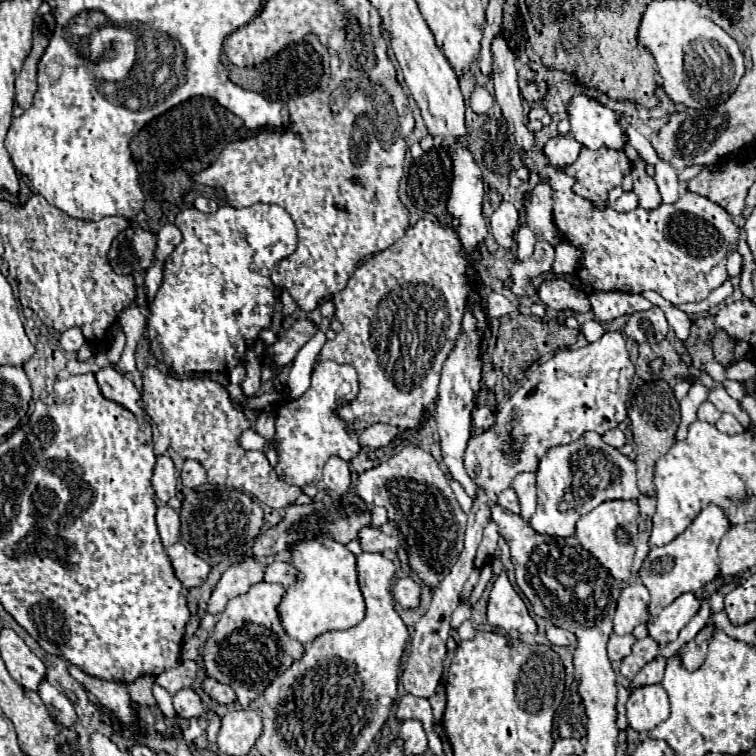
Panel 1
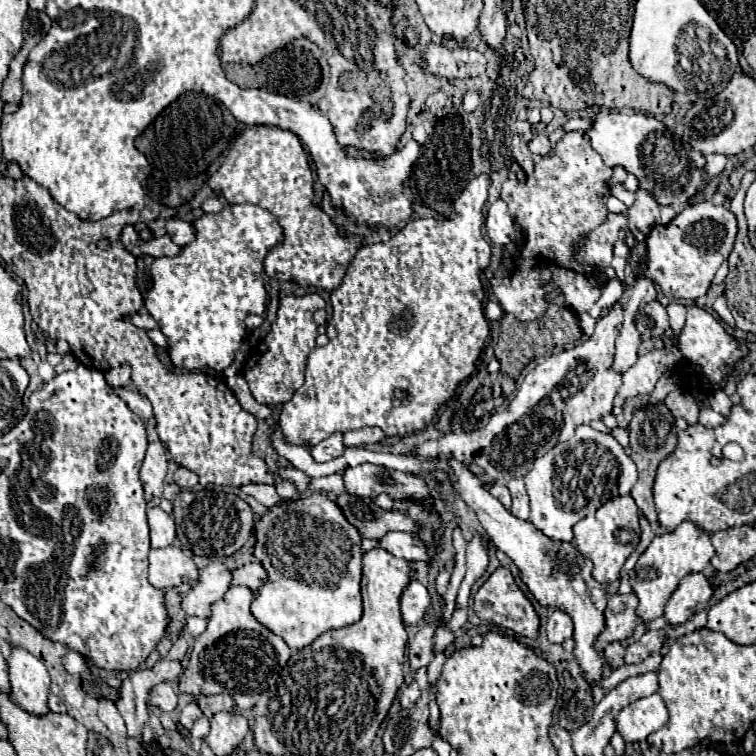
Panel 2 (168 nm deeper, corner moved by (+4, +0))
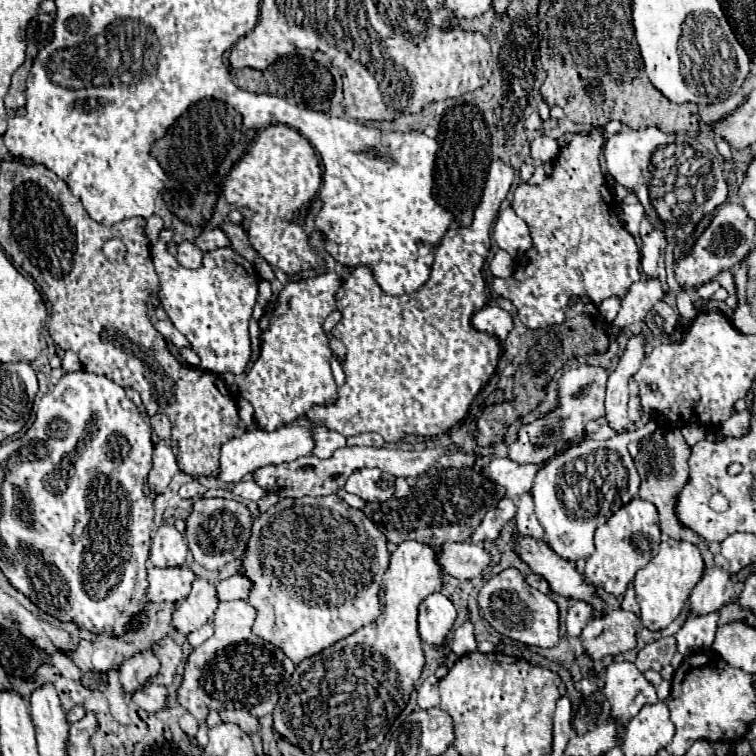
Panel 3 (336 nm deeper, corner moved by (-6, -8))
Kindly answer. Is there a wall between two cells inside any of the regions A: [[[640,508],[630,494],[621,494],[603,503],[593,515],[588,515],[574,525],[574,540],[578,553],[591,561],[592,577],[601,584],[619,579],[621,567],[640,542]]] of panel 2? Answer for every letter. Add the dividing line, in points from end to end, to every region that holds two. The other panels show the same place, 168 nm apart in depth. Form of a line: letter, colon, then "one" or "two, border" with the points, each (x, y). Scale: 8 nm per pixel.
A: one

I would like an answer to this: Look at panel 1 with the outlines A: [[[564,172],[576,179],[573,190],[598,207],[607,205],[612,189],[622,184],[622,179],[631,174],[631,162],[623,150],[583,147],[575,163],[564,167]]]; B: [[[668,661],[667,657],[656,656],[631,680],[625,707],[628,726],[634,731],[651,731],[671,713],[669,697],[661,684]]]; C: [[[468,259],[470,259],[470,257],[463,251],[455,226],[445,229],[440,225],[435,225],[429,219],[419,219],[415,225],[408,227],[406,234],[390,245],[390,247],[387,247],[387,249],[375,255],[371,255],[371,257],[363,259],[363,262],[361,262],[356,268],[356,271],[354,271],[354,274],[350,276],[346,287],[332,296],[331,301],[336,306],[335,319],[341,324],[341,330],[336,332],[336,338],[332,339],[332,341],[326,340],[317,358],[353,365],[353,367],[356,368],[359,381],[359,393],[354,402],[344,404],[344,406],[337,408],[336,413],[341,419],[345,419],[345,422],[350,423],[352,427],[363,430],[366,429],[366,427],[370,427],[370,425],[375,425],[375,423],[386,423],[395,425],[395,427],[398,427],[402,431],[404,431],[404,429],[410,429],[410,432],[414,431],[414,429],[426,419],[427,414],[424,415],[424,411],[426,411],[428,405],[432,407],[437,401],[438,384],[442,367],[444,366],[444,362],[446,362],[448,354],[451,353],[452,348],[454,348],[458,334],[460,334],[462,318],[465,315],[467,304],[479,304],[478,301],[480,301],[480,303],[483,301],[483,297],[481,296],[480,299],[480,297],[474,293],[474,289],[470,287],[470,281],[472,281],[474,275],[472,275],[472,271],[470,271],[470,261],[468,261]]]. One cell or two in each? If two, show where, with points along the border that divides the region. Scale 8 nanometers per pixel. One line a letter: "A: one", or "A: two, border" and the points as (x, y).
A: one
B: two, border (660, 684), (656, 682), (631, 688)
C: one

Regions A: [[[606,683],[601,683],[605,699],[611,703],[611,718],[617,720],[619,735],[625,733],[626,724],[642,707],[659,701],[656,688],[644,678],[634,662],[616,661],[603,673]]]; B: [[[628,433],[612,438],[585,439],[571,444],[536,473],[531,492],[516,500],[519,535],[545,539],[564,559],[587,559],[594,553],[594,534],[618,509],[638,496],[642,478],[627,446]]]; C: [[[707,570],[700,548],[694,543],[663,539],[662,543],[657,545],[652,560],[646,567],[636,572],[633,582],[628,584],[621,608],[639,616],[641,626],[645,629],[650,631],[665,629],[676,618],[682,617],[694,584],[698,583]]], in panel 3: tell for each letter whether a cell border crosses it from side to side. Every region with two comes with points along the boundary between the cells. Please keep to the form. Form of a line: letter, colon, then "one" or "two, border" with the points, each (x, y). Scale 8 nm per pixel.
A: one
B: two, border (531, 492), (535, 516), (545, 538)
C: two, border (633, 582), (635, 599), (639, 615)

